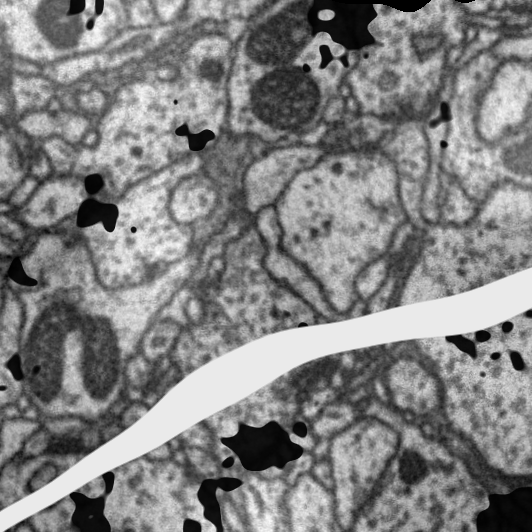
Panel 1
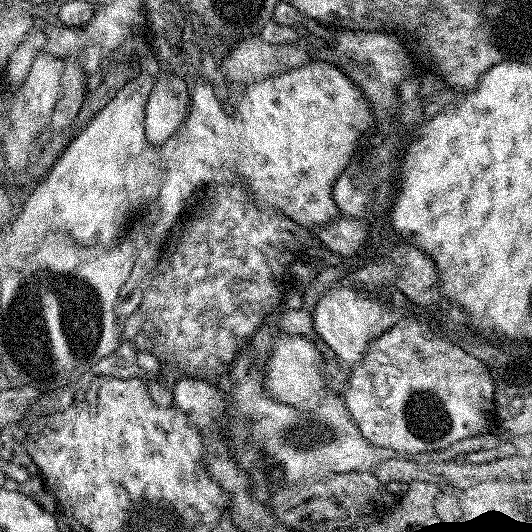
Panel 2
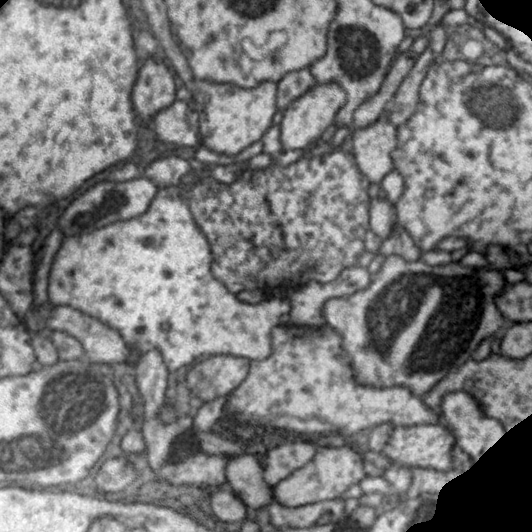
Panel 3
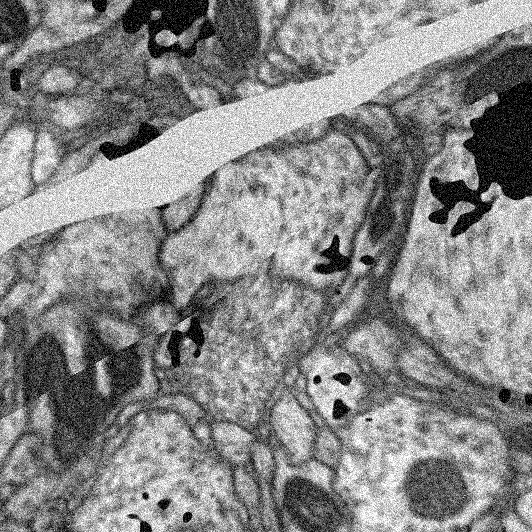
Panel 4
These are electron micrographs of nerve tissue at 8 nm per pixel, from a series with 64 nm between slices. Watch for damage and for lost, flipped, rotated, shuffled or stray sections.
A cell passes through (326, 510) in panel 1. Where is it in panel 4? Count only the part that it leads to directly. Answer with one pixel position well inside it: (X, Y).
(293, 425)

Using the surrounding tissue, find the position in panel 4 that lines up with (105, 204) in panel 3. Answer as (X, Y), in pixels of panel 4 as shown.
(384, 210)

